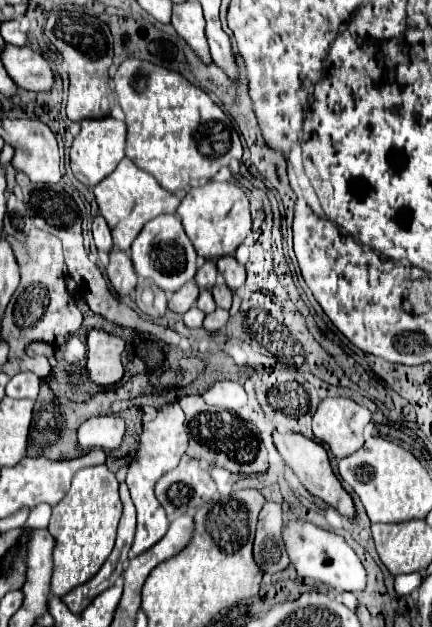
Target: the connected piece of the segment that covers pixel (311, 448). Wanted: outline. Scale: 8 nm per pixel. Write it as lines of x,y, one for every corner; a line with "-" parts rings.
274,432
274,446
276,450
280,452
280,456
284,458
286,464
290,464
292,472
300,478
300,482
318,498
322,498
326,504
334,506
340,514
344,514
346,518
354,518
354,502
350,498
350,494
342,488
340,480
334,476
332,468
330,468
330,462
328,462
328,454
324,450
322,444
302,436
302,434
296,434
296,432
286,432
286,434
280,434
280,432

